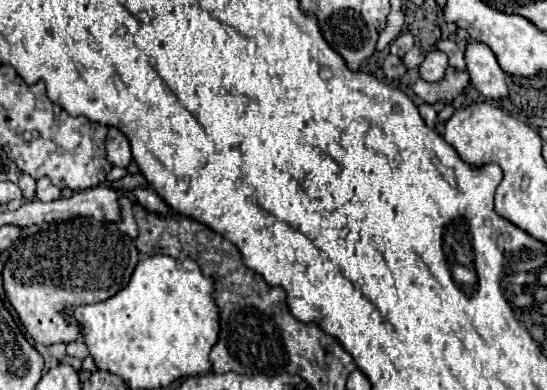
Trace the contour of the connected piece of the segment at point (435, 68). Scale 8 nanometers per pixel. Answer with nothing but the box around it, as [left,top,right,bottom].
[420,49,448,81]

